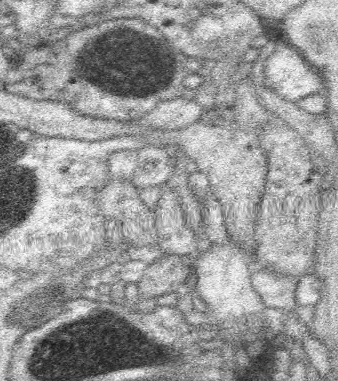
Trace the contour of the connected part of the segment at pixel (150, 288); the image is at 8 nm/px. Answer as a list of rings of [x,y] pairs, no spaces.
[[[161,255],[147,267],[147,273],[139,279],[139,293],[143,297],[159,297],[175,291],[187,277],[191,266],[183,255]]]

